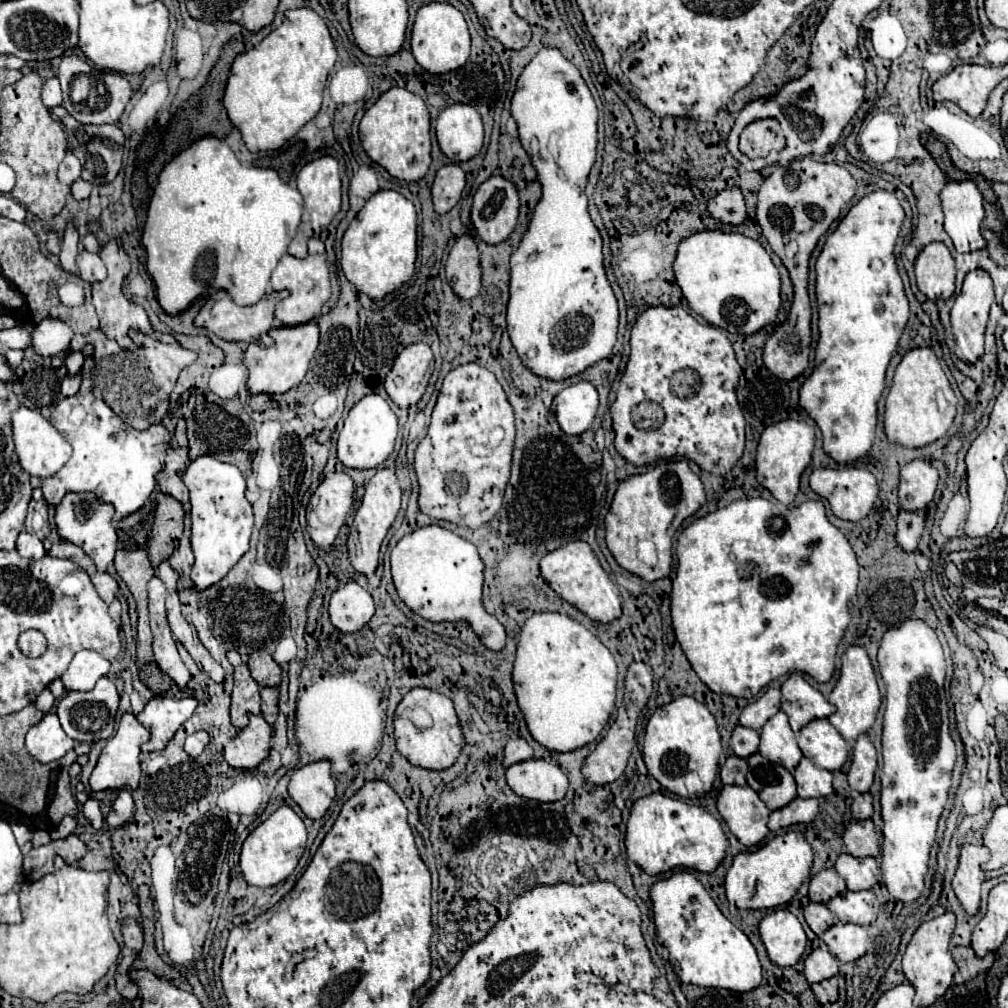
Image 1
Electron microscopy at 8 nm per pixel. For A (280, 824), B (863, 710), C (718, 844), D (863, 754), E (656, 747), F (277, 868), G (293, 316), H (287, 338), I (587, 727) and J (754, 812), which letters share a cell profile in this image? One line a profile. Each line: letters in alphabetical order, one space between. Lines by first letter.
A F
B
C
D
E
G
H
I
J

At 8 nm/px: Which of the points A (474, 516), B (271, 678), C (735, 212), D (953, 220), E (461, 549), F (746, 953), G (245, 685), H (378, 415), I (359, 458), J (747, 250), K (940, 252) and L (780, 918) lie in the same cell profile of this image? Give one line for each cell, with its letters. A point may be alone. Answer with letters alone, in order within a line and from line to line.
A
B
C
D
E
F
G
H I
J
K
L

